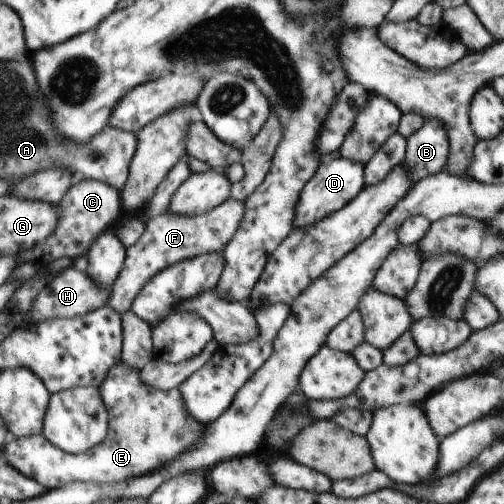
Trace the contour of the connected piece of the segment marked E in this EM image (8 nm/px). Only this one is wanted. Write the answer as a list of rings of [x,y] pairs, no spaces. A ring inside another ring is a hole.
[[[122,361],[110,368],[99,391],[110,425],[104,441],[88,452],[70,454],[54,446],[42,433],[28,438],[10,437],[3,447],[6,462],[47,489],[60,488],[72,482],[118,484],[122,480],[128,482],[132,478],[142,478],[164,464],[176,462],[180,454],[196,446],[198,438],[206,430],[206,424],[196,422],[196,418],[188,414],[178,389],[152,390],[140,382],[138,370]]]

